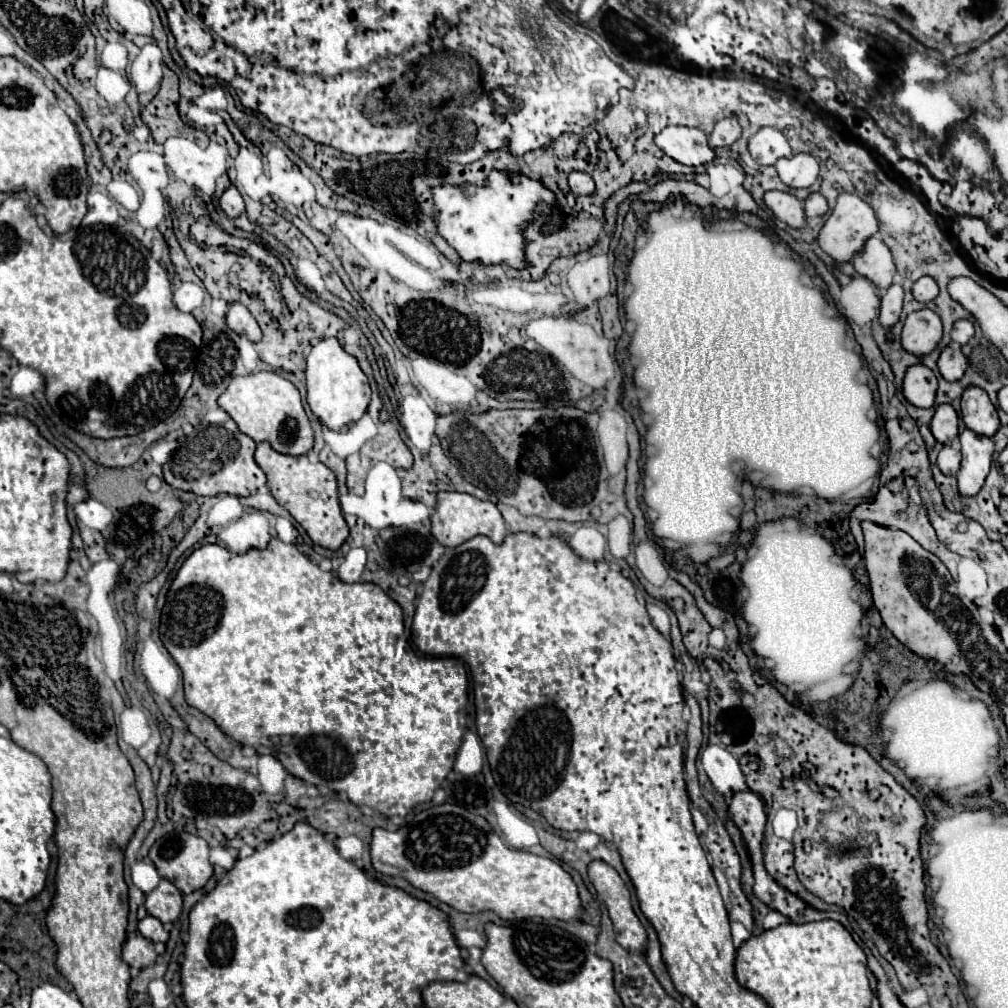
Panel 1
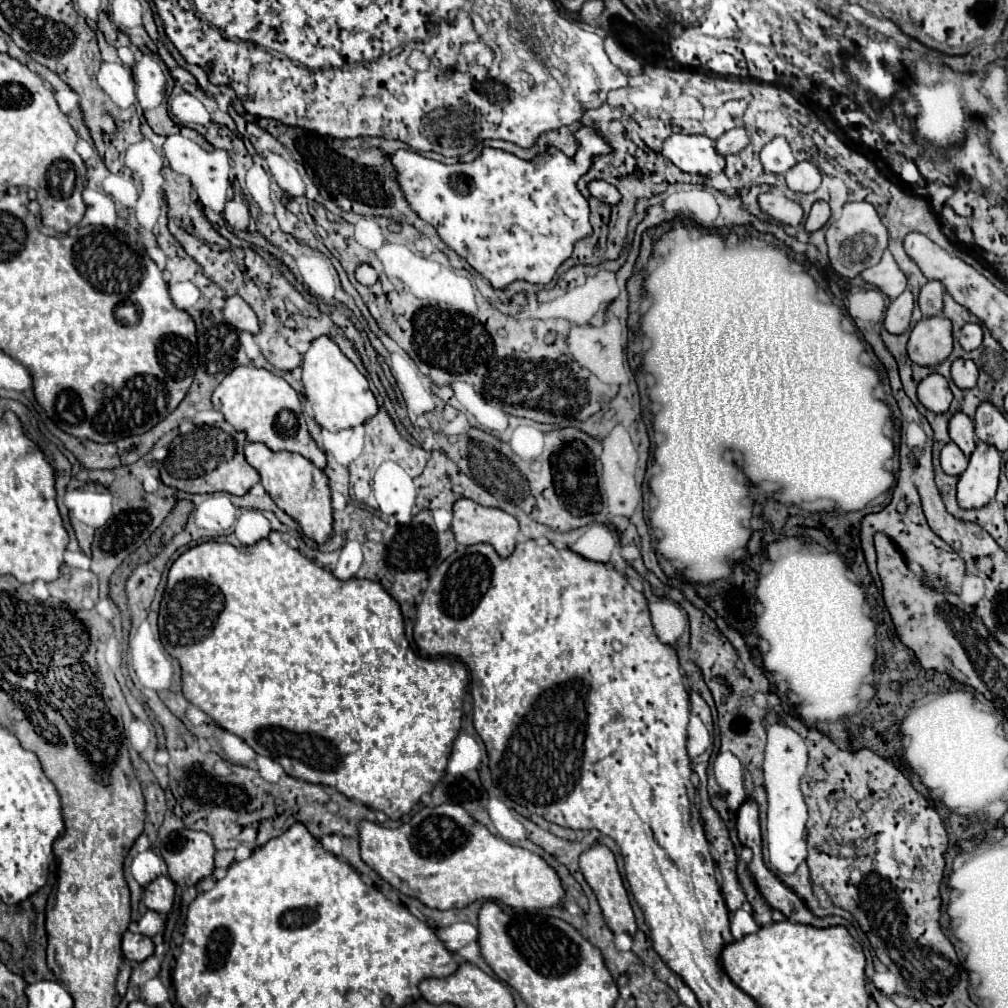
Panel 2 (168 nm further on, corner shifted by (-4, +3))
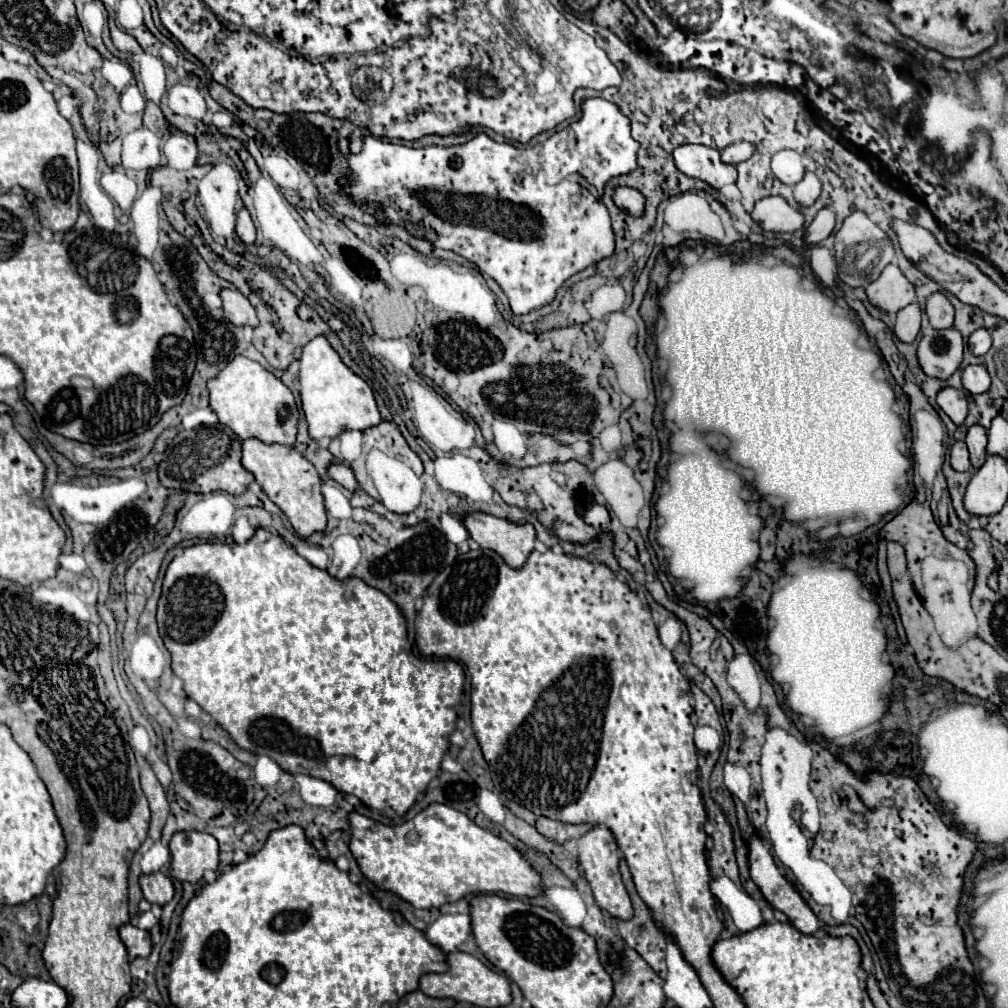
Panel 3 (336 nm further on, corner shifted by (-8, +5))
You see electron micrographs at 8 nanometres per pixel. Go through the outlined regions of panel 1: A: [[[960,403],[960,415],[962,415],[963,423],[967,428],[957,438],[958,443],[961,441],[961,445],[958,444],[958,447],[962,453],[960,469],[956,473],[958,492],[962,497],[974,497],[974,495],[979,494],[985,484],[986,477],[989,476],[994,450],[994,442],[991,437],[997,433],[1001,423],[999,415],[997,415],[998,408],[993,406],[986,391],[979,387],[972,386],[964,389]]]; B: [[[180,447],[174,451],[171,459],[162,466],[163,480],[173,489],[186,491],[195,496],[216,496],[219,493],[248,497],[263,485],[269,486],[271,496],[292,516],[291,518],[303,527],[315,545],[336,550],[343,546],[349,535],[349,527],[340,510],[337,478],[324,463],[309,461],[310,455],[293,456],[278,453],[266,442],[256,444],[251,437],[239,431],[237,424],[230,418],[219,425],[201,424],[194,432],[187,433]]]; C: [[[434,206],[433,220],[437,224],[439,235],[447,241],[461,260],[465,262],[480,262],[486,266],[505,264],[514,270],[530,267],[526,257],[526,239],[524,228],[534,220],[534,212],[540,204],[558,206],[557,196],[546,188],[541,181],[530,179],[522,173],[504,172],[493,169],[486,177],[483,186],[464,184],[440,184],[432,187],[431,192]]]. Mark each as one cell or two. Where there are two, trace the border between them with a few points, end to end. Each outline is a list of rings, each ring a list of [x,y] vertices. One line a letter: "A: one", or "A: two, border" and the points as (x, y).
A: two, border (966, 428), (978, 434), (990, 438)
B: two, border (256, 444), (253, 457), (266, 476), (266, 484)
C: one

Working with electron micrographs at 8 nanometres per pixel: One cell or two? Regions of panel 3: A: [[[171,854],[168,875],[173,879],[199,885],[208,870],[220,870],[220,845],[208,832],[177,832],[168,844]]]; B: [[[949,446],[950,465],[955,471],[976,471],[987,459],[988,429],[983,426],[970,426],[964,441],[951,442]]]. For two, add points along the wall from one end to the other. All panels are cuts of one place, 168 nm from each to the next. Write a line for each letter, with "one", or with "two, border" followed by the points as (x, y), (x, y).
A: one
B: two, border (964, 440), (969, 455), (972, 469)

